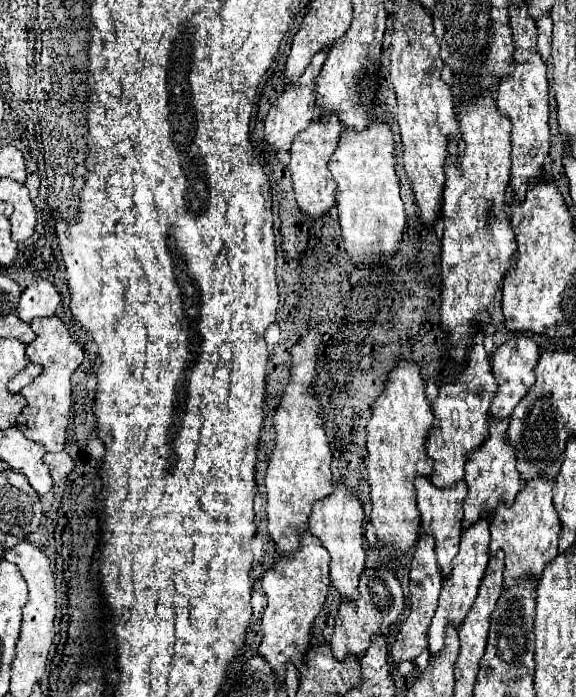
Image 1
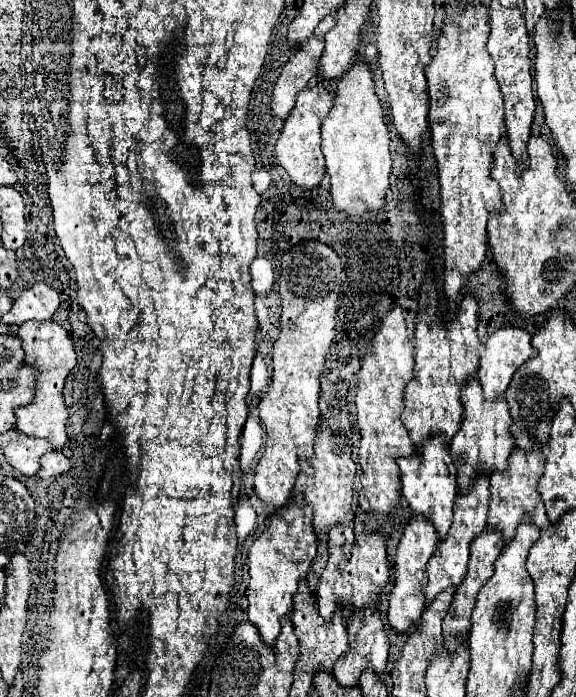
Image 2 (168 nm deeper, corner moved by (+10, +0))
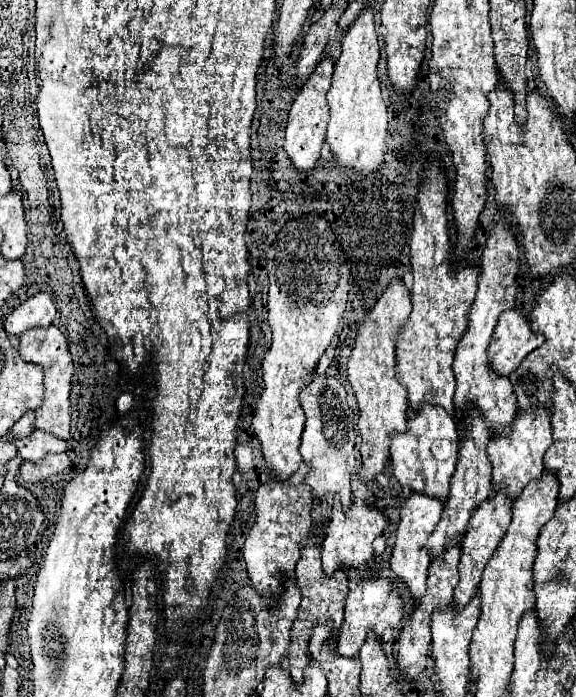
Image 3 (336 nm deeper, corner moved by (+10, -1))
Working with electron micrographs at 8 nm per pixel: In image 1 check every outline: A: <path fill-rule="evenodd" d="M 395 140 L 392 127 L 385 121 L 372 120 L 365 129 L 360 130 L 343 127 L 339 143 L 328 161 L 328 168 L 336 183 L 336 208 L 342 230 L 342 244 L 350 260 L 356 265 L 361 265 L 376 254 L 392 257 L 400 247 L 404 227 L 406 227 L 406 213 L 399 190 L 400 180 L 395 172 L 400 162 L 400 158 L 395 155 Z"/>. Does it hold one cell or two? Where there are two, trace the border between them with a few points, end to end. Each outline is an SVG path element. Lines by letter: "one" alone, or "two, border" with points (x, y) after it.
A: one

